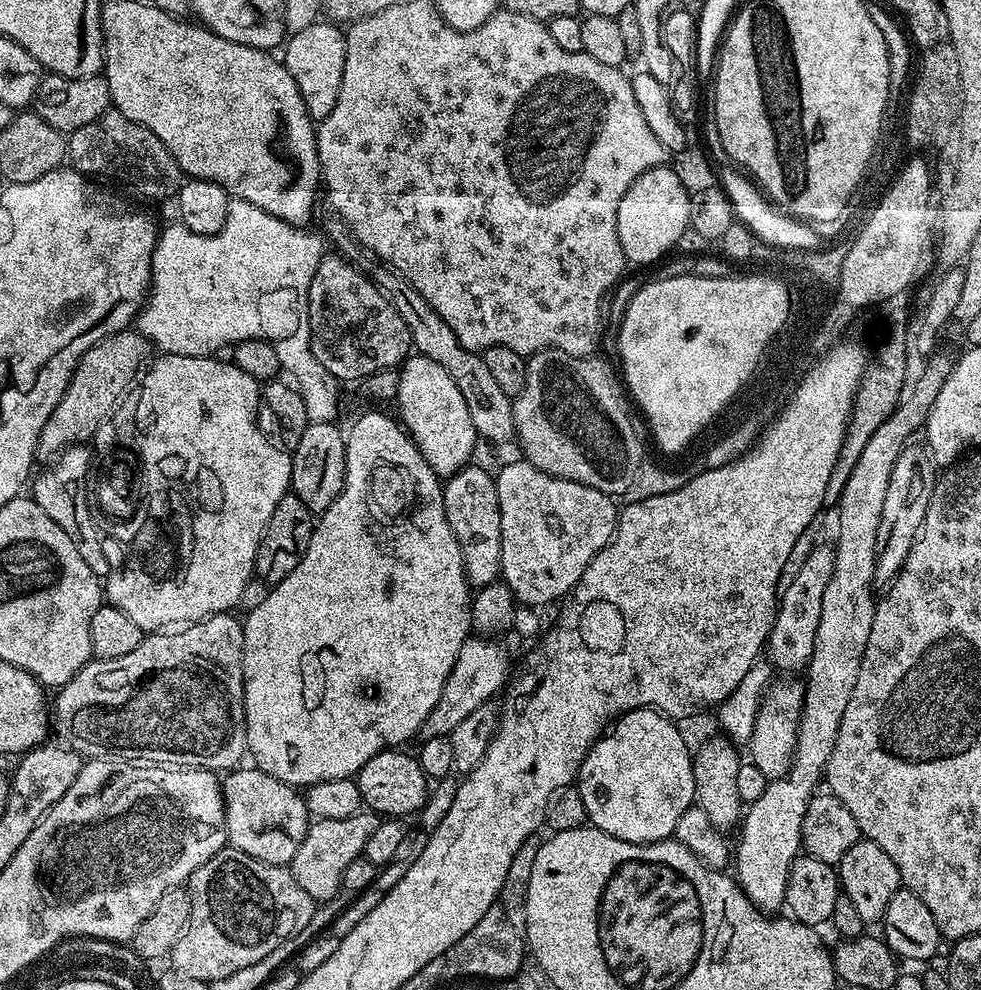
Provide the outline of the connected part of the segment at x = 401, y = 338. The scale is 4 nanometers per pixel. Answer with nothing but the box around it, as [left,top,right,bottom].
[308,254,412,381]

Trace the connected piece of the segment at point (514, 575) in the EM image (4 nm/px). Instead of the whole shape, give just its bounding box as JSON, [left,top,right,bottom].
[495,460,615,605]

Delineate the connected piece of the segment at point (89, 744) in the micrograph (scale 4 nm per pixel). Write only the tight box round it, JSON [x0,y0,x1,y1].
[50,612,248,770]

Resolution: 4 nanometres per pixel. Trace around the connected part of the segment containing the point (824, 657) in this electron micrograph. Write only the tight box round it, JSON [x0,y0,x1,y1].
[734,357,952,914]

